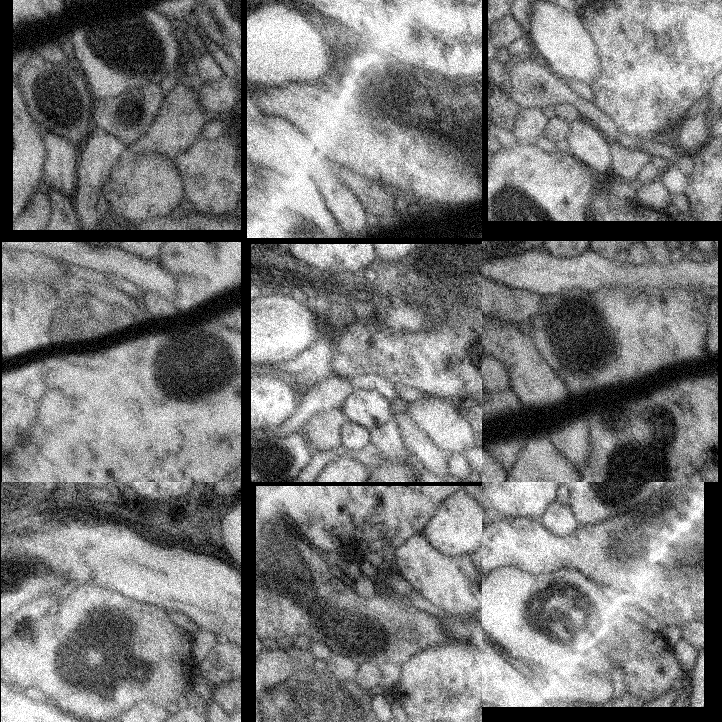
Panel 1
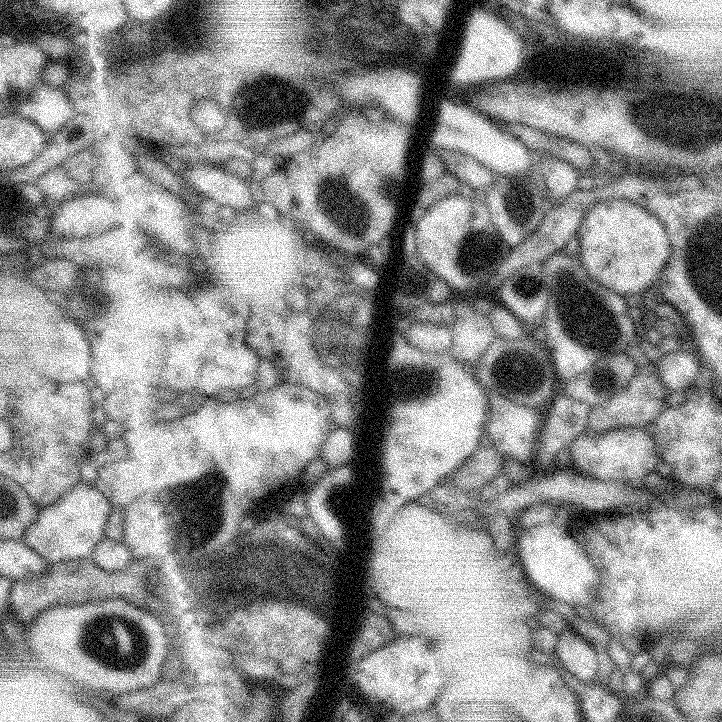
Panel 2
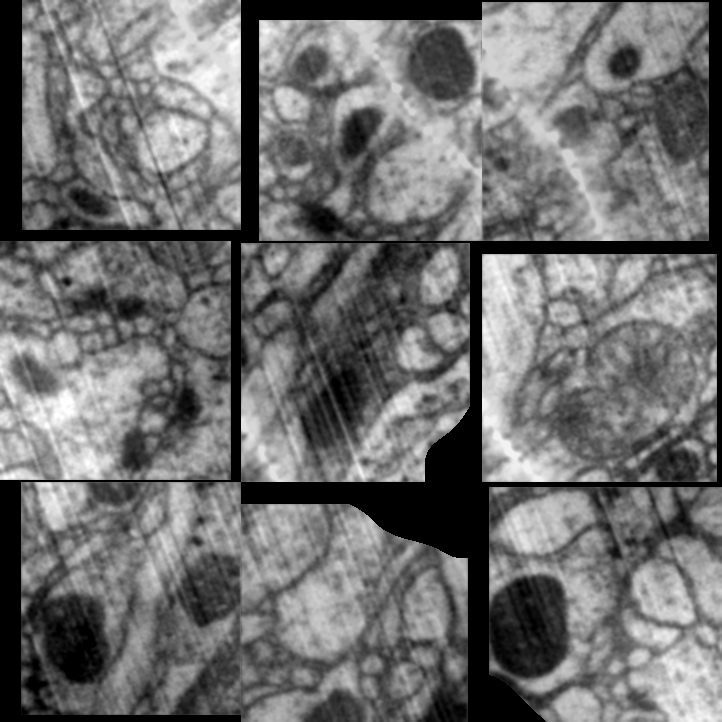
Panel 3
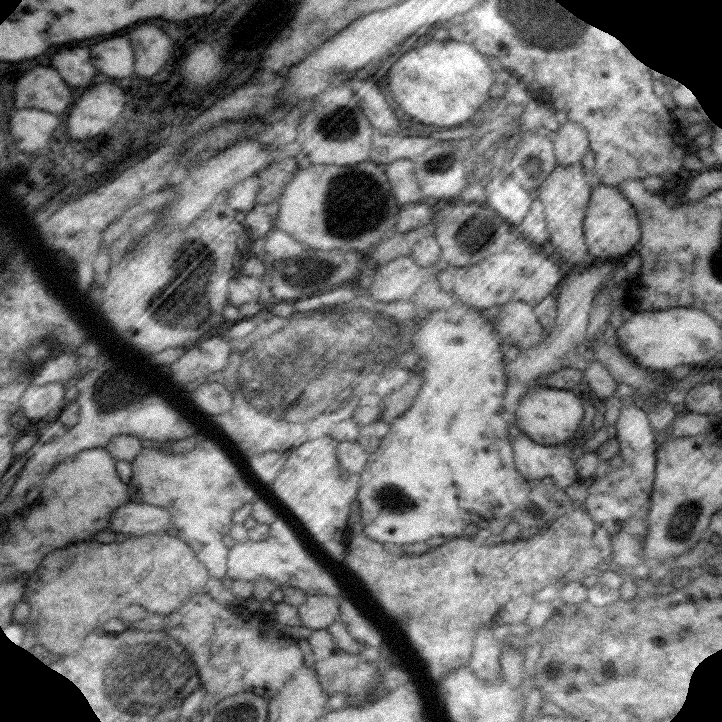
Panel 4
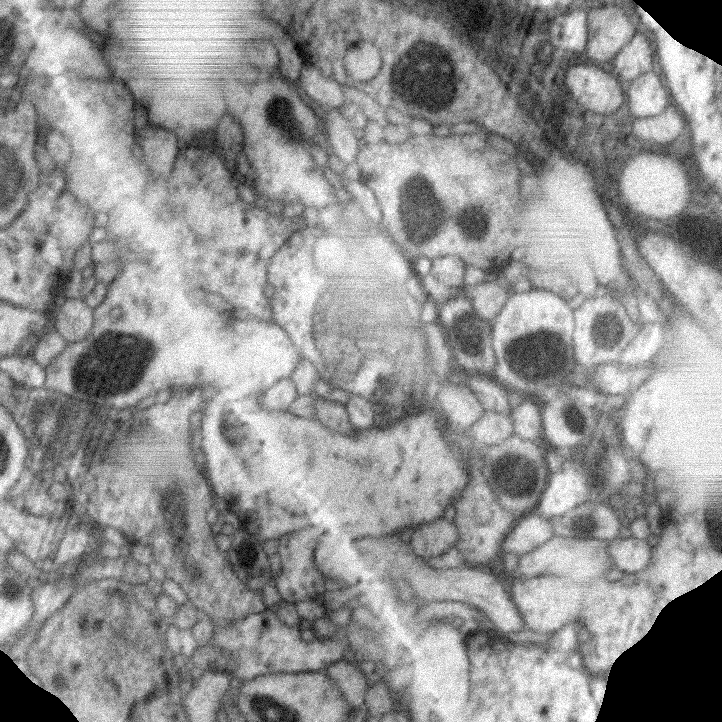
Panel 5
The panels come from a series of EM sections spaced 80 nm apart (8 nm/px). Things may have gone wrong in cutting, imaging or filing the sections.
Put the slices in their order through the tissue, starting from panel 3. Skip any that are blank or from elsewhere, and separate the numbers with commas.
3, 4, 5, 2, 1

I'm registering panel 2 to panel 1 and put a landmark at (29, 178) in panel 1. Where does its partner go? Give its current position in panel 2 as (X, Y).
(478, 440)

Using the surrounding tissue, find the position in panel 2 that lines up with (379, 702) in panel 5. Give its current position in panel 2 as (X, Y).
(551, 645)

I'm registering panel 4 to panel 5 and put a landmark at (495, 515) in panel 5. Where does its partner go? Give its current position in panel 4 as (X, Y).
(513, 262)

